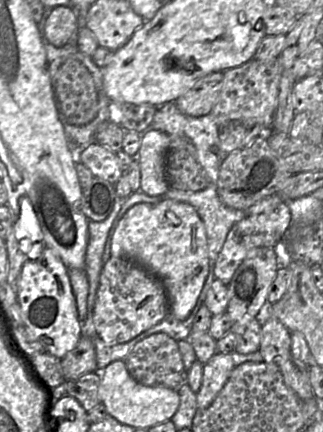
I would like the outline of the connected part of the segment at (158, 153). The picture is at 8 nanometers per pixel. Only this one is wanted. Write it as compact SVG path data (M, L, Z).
M153 129L141 134L138 151L141 170L139 191L149 196L159 196L170 189L165 174L165 160L171 138L168 134Z

